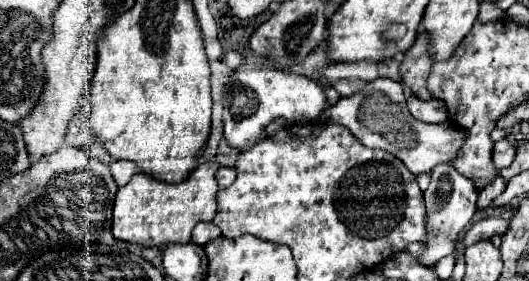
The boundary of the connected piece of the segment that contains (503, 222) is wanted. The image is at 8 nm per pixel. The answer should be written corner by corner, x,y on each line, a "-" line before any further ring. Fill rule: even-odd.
486,218
486,220
476,222
468,230
468,234
462,238
462,242
464,242
464,246
472,246
478,240
490,240
496,234
502,236
506,232
506,228
510,228
510,220
506,220
506,218

